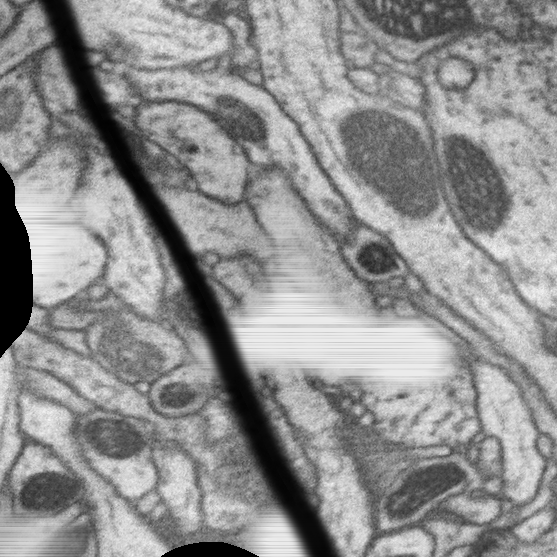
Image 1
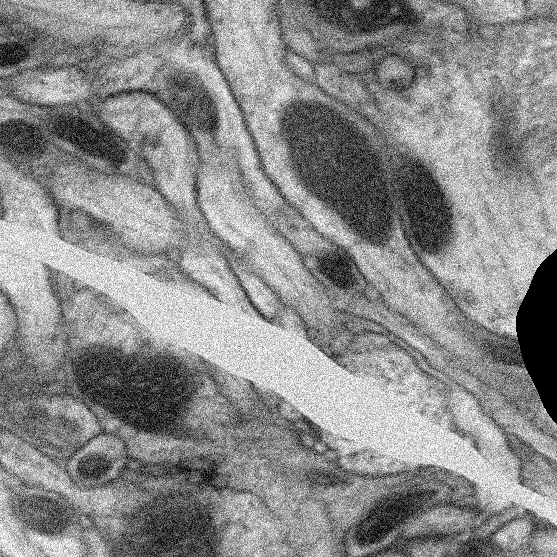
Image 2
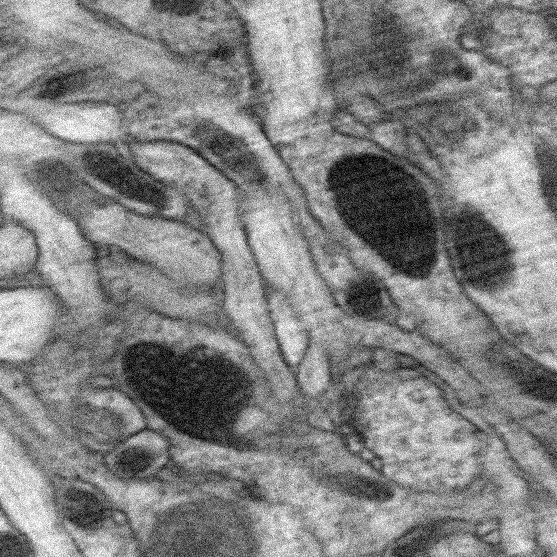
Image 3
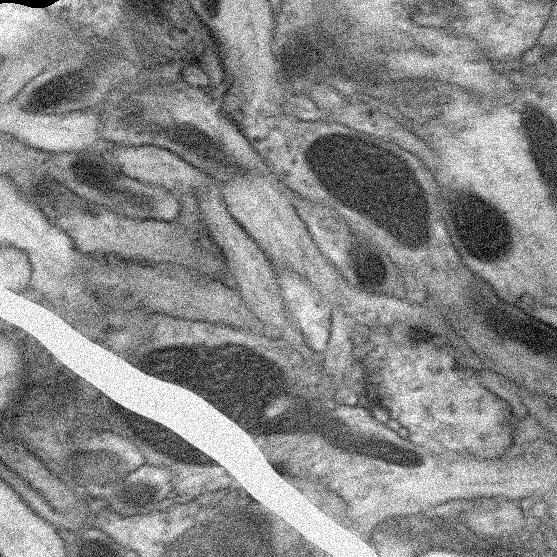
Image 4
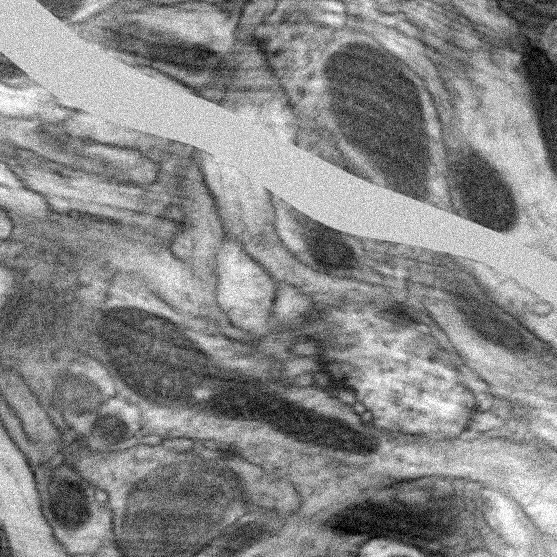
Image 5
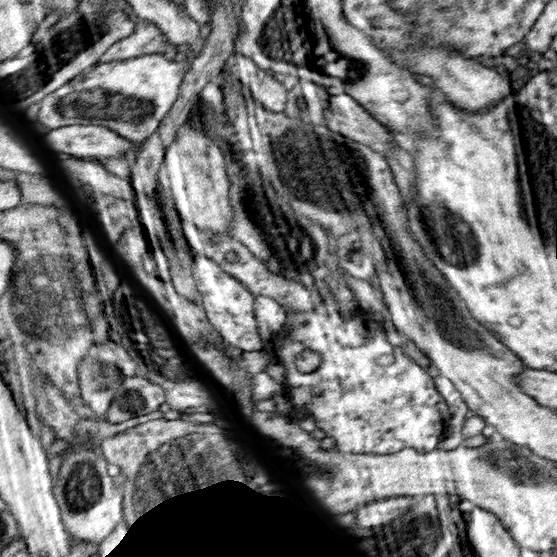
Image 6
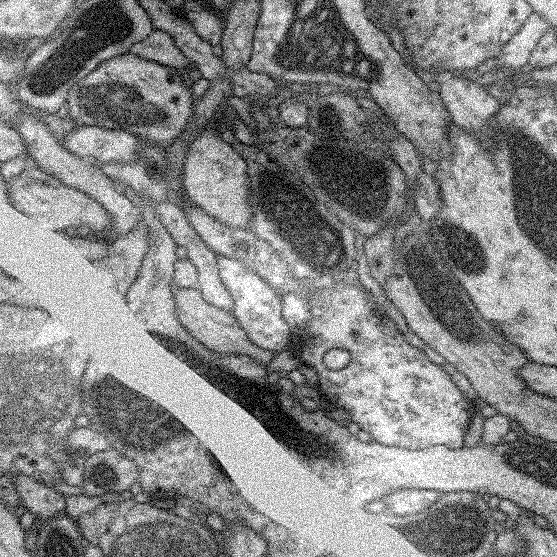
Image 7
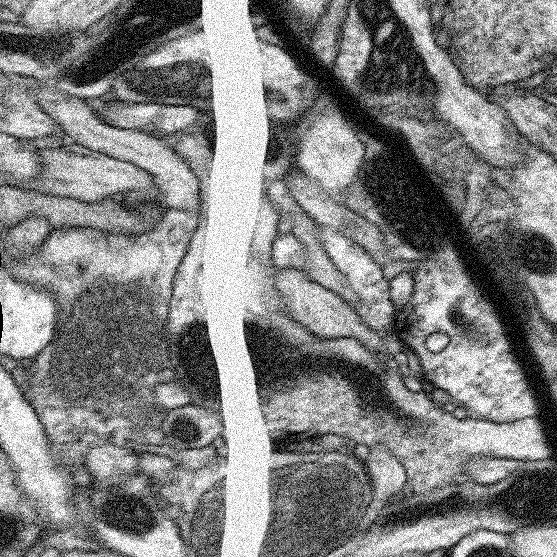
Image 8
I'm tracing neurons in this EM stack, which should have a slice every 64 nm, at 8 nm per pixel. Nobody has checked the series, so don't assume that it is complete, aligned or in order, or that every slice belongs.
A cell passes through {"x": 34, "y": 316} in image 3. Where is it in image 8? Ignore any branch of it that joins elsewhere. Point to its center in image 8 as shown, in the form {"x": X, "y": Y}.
{"x": 25, "y": 325}

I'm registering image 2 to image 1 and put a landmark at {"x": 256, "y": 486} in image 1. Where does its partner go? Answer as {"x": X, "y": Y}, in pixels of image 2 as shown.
{"x": 169, "y": 552}

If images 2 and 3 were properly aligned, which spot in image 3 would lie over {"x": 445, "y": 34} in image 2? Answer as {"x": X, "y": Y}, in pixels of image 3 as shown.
{"x": 491, "y": 91}

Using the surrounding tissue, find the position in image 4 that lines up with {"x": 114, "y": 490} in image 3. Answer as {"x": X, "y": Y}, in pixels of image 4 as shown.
{"x": 120, "y": 531}

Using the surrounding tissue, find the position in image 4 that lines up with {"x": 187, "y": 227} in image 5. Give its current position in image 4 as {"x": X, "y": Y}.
{"x": 227, "y": 257}

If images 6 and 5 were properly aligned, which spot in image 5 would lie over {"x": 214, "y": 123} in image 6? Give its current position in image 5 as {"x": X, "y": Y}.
{"x": 273, "y": 57}

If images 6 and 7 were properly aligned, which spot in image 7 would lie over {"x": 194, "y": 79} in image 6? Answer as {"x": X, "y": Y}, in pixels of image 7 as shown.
{"x": 207, "y": 98}

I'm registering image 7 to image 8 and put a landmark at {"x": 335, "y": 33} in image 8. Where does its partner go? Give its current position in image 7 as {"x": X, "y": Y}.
{"x": 251, "y": 6}

